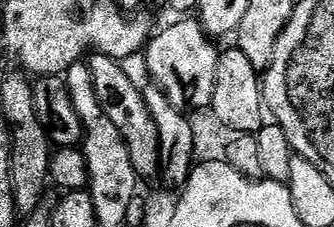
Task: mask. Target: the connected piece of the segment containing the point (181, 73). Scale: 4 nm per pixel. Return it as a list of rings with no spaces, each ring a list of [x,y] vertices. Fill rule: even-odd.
[[[176,19],[160,34],[153,36],[146,46],[148,73],[152,81],[168,96],[177,114],[192,115],[195,109],[208,109],[216,90],[216,72],[221,50],[215,49],[213,38],[204,32],[196,19]]]

